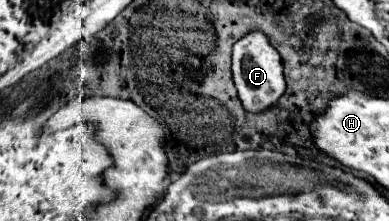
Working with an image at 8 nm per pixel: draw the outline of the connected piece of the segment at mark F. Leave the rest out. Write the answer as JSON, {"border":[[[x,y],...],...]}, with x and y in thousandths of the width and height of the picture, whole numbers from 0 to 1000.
{"border":[[[643,140],[638,158],[627,158],[602,195],[596,339],[602,385],[612,403],[612,439],[627,493],[643,511],[668,511],[689,493],[689,475],[704,475],[730,421],[730,294],[720,240],[699,213],[689,158],[674,140]]]}

